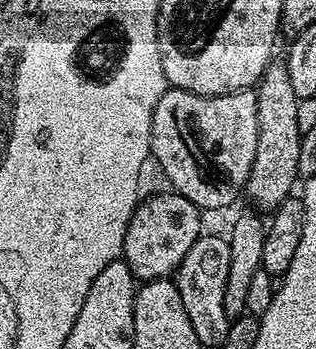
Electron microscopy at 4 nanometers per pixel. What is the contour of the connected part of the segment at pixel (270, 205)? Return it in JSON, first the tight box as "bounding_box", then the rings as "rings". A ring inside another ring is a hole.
{"bounding_box":[246,61,300,212],"rings":[[[283,61],[269,62],[264,77],[255,87],[258,100],[258,152],[254,152],[254,168],[250,168],[246,198],[249,198],[257,211],[271,212],[293,193],[292,185],[298,182],[298,152],[300,151],[300,129],[298,128],[298,104],[300,99],[294,96],[294,88],[290,85],[290,72]]]}

